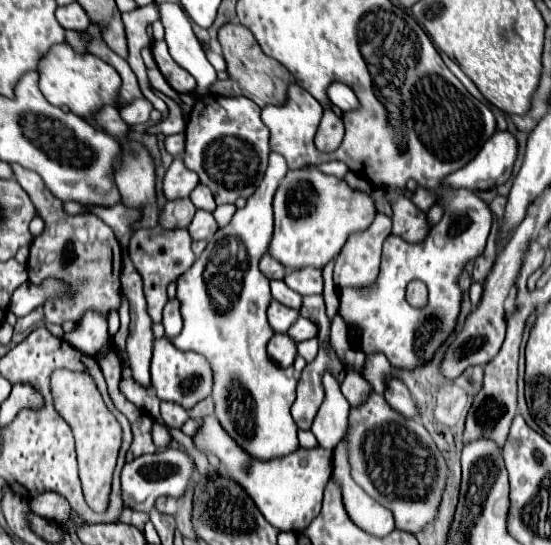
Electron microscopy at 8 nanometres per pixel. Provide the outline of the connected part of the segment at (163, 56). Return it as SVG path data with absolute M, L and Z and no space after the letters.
M163 40L163 42L155 42L155 44L151 46L151 50L153 50L155 62L157 62L161 74L167 78L167 82L169 82L177 92L181 92L181 94L191 94L191 92L195 92L195 86L197 86L195 78L191 78L191 74L187 74L183 68L179 68L179 66L175 64L175 60L171 58L171 54L169 54L169 50L167 50L165 40Z

